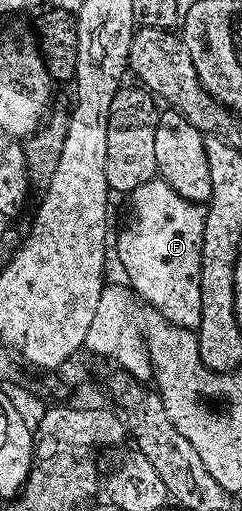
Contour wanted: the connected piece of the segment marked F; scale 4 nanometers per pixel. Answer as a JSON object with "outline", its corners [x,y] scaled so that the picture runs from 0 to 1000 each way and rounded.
{"outline":[[[657,344],[545,374],[537,393],[545,431],[471,466],[471,501],[479,497],[529,544],[525,554],[574,585],[587,581],[624,597],[624,605],[674,616],[694,630],[802,646],[831,630],[831,481],[855,405],[736,384]]]}

